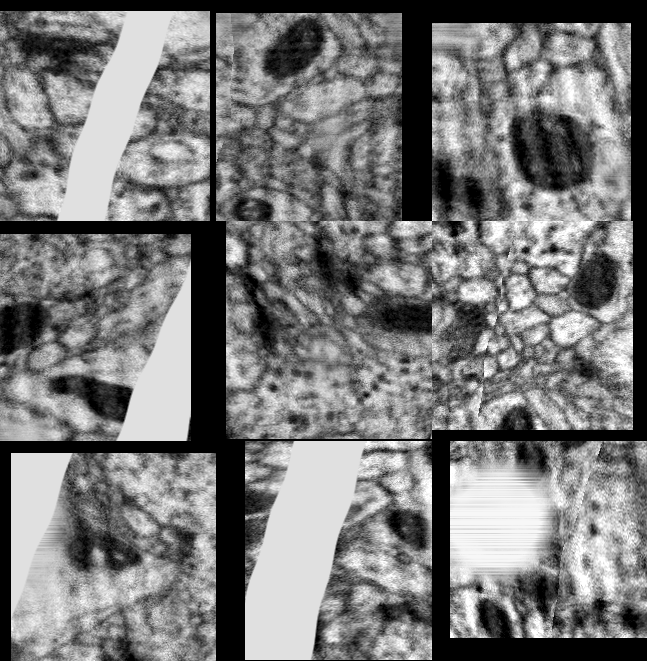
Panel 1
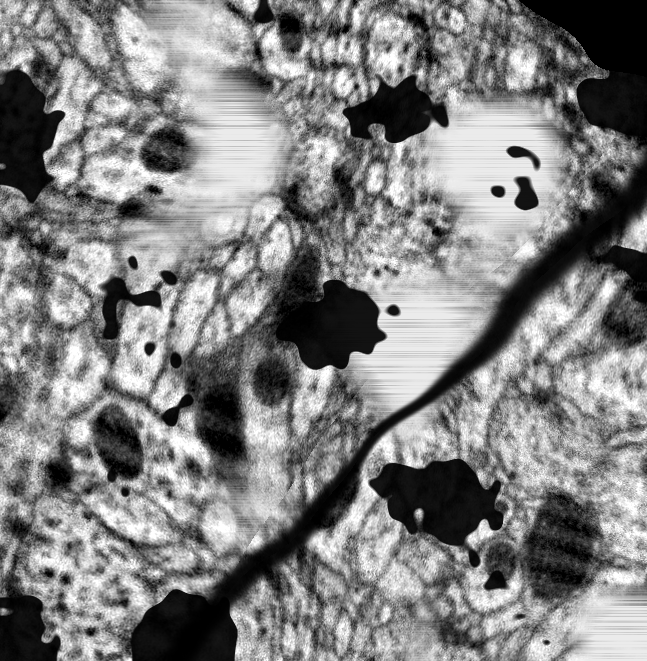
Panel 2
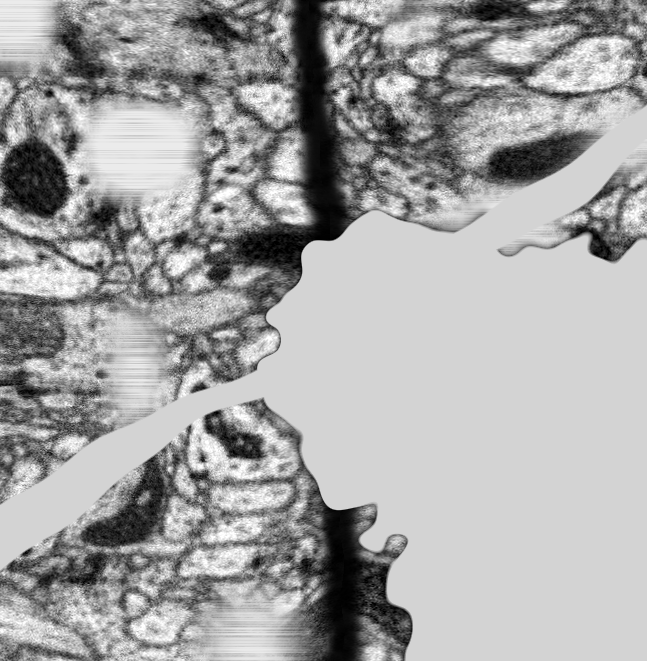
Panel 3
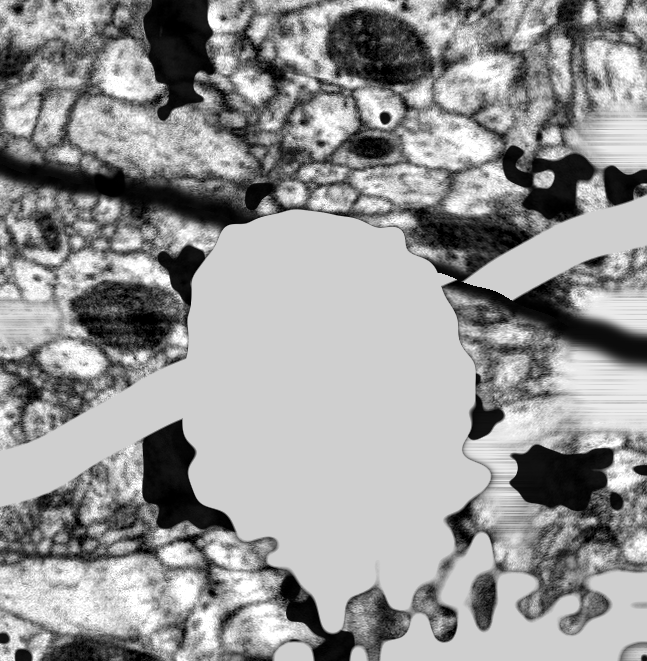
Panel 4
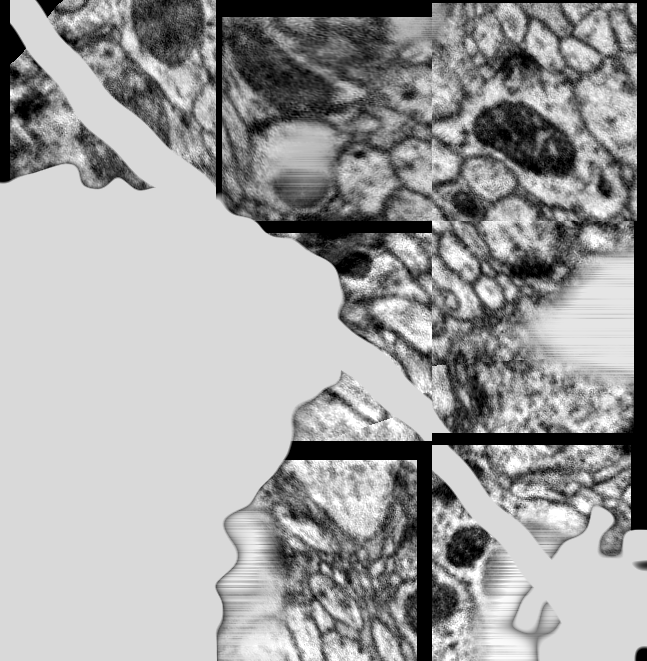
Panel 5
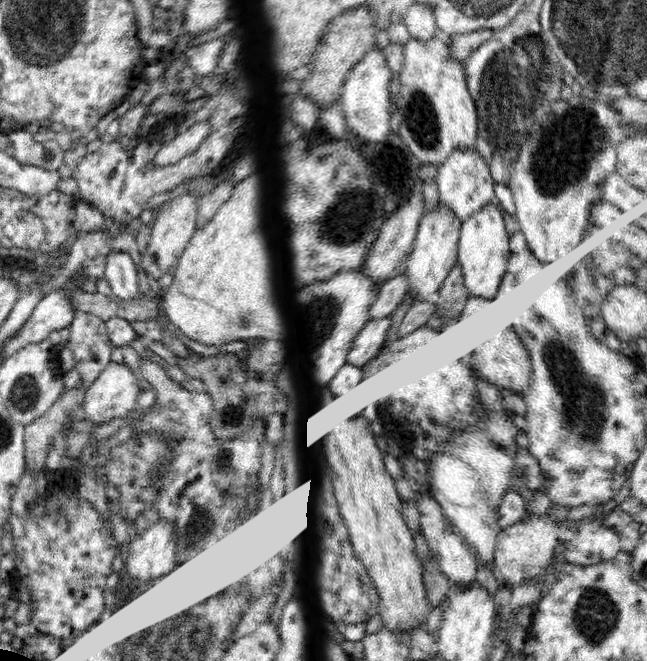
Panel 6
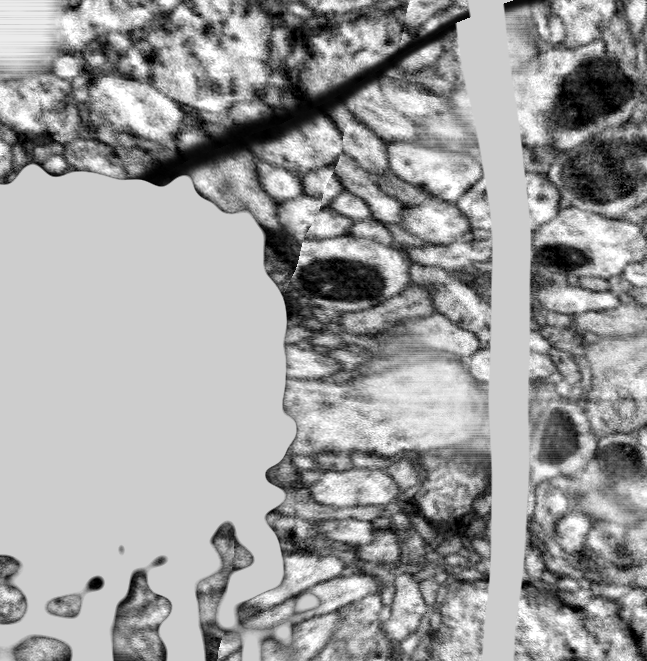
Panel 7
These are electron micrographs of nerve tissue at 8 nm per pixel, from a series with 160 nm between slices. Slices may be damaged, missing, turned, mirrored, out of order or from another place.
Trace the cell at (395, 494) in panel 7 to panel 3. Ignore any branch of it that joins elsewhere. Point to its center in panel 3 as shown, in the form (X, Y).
(228, 498)

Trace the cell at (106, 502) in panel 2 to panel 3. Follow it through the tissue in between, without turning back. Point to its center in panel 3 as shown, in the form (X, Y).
(168, 208)

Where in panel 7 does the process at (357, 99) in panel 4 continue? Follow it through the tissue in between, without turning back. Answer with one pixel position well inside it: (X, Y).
(360, 145)

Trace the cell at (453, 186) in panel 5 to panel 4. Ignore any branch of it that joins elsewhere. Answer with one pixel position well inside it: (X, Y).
(368, 148)

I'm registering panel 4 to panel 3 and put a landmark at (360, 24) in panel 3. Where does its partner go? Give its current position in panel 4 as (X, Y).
(265, 14)

